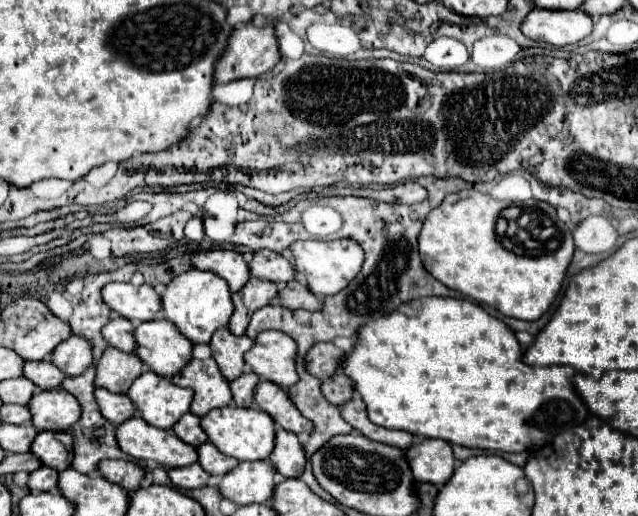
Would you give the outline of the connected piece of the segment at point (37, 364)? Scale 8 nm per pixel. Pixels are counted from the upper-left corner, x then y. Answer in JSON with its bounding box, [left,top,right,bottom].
[24,361,66,389]

